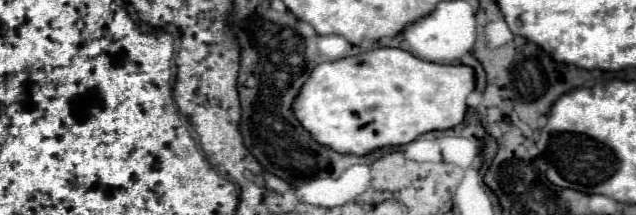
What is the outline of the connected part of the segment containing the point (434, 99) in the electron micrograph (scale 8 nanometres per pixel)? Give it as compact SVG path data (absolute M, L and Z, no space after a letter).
M375 48L357 56L347 56L335 62L323 62L317 72L311 72L311 84L303 84L295 96L291 110L311 138L339 154L367 156L385 146L401 146L431 130L449 130L465 120L467 96L475 88L475 76L469 66L437 64L419 60L401 48Z

